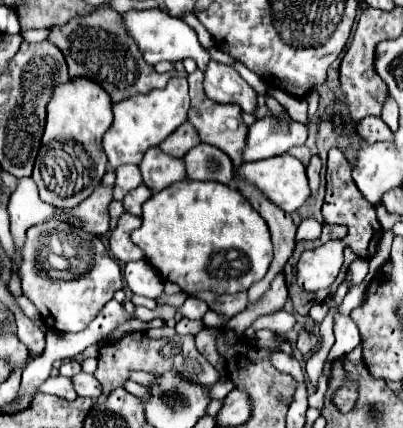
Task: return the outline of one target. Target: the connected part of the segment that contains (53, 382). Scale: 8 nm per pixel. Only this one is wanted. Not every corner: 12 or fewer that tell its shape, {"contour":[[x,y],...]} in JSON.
{"contour":[[48,378],[38,392],[76,400],[72,378]]}

